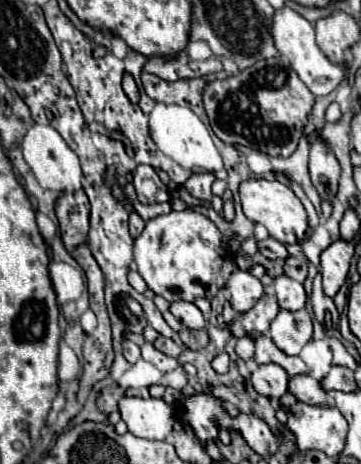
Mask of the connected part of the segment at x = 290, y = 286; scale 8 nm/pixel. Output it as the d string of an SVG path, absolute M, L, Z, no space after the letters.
M278 276L274 278L276 286L276 300L278 306L284 310L302 310L306 306L306 292L304 286L288 276Z

